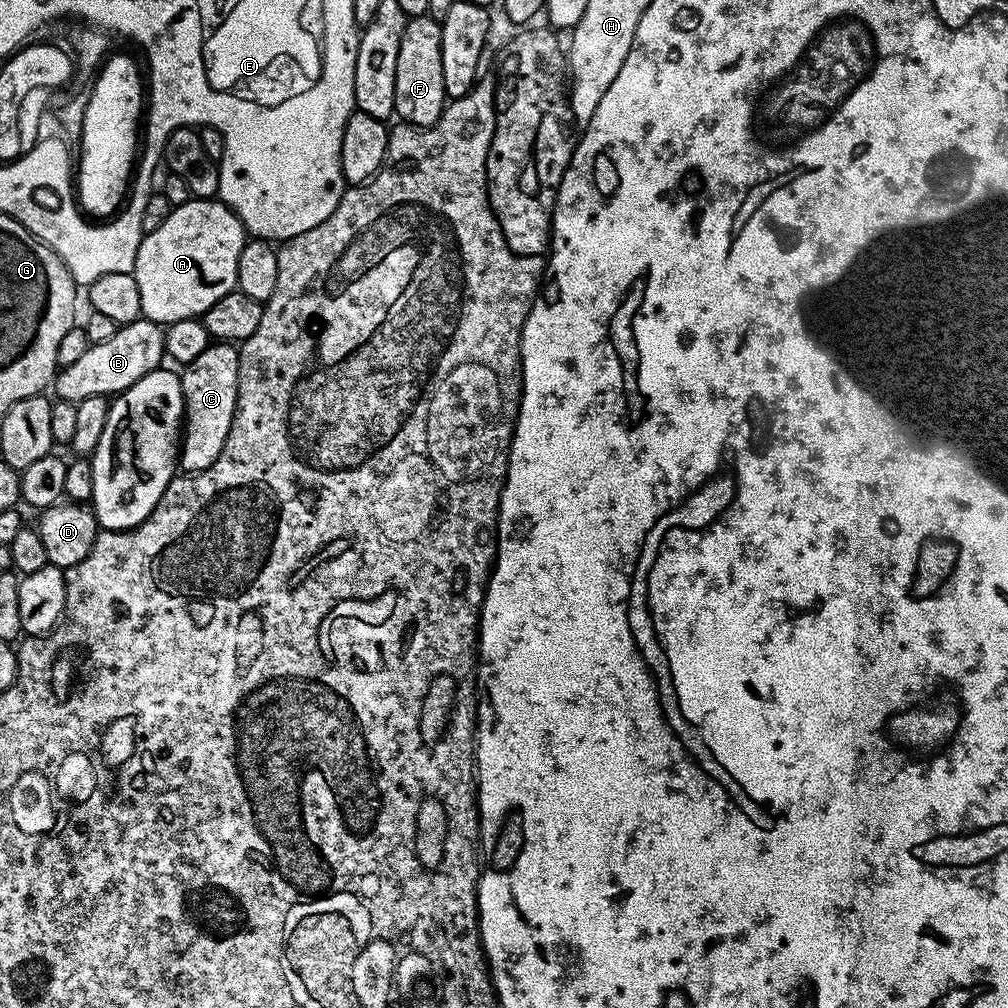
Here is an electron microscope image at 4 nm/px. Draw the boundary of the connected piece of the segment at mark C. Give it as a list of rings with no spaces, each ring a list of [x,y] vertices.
[[[212,342],[209,343],[206,350],[202,350],[202,354],[198,354],[198,358],[194,358],[194,362],[190,362],[179,373],[180,385],[182,386],[182,394],[184,395],[184,423],[182,425],[182,443],[178,449],[178,464],[185,473],[191,474],[194,472],[201,472],[206,470],[213,464],[217,458],[222,454],[226,438],[230,434],[230,426],[232,419],[236,413],[236,395],[238,394],[238,382],[240,381],[240,354],[239,351],[231,343],[228,342]]]

